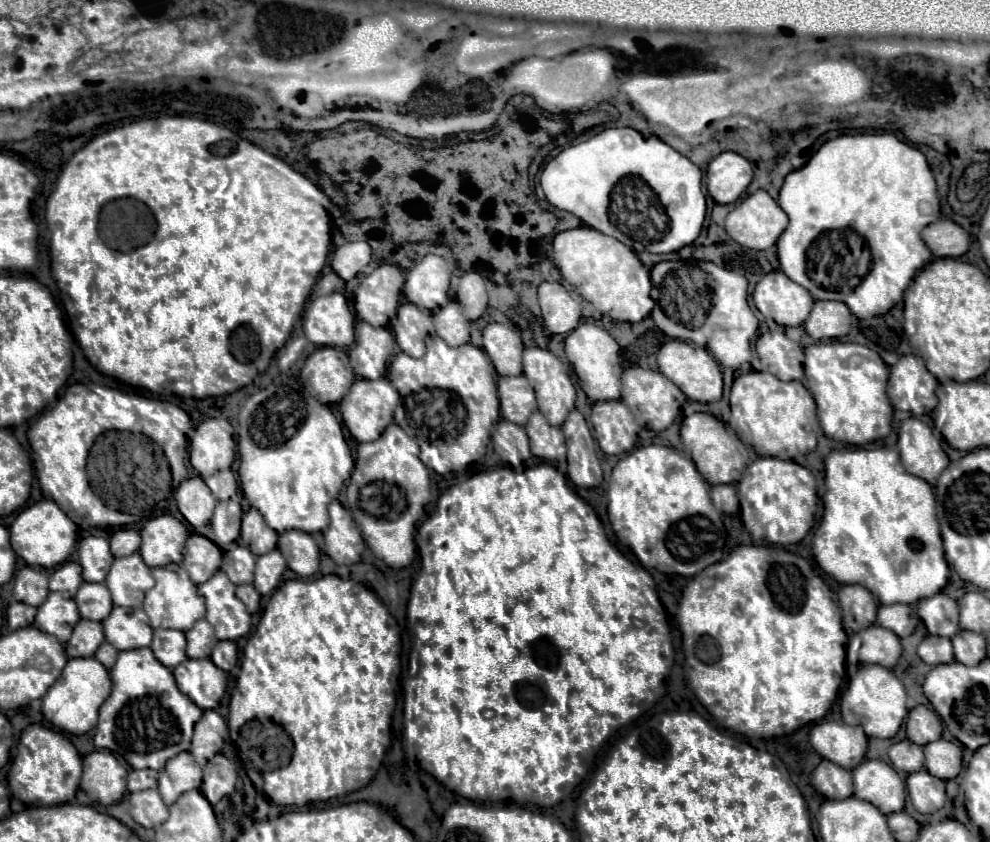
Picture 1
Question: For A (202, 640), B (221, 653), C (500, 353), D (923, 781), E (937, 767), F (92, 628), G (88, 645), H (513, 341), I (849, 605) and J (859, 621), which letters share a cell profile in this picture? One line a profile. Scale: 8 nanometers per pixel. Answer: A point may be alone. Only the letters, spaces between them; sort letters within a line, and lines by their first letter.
A
B
C H
D
E
F G
I J

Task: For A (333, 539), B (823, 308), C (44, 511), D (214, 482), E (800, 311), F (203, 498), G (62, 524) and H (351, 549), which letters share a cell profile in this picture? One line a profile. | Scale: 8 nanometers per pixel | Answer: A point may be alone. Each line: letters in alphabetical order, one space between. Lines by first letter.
A H
B
C G
D
E
F

